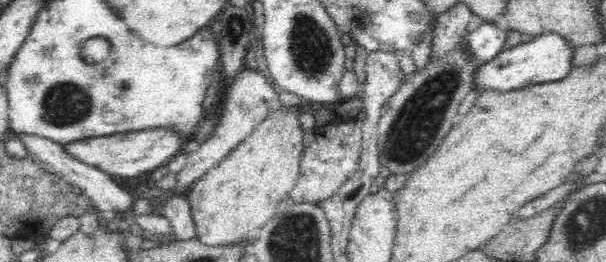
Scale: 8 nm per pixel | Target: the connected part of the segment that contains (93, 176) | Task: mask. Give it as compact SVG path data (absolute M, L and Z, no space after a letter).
M17 133L16 136L22 139L26 149L28 149L26 158L36 161L45 172L58 176L72 187L81 188L82 192L93 202L95 208L98 208L102 213L109 216L117 212L131 213L129 211L132 210L135 199L132 194L129 194L122 186L118 186L114 182L113 176L72 158L70 153L66 152L64 144L58 144L53 140L30 134Z

